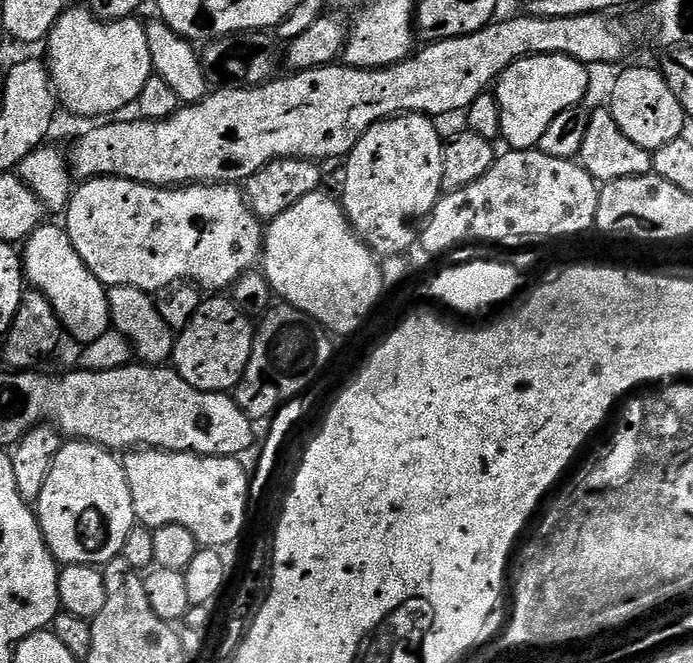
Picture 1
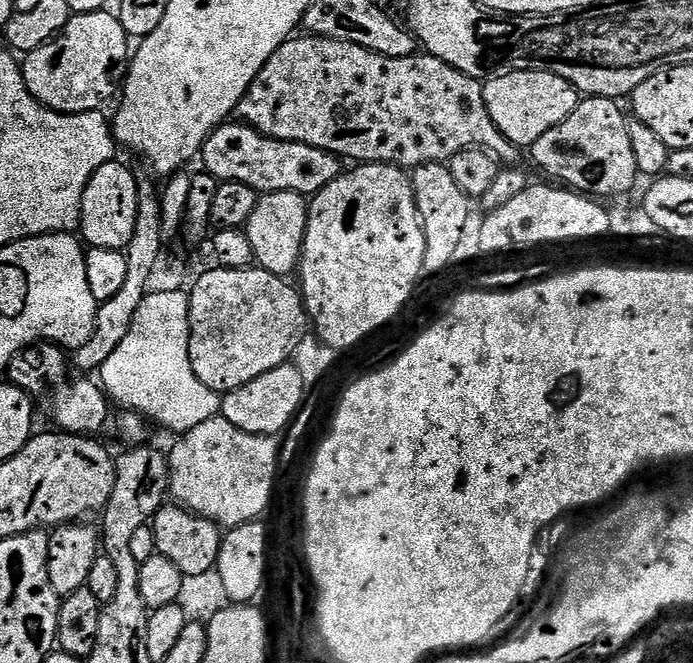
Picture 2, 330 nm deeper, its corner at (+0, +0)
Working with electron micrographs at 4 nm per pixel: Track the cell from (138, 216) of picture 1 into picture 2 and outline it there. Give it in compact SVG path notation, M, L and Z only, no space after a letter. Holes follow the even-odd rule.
M120 163L103 164L92 175L82 194L78 232L88 248L124 250L127 249L130 238L134 238L138 176L137 173L132 173L126 165Z

